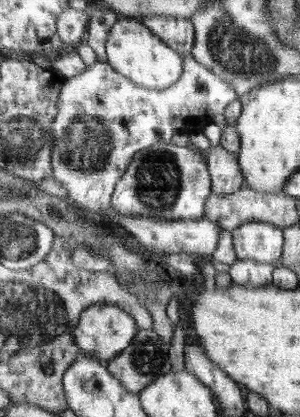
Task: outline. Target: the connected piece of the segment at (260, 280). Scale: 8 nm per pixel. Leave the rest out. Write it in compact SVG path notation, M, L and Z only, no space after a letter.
M236 259L228 273L232 281L251 288L268 287L273 283L274 265L254 260Z

